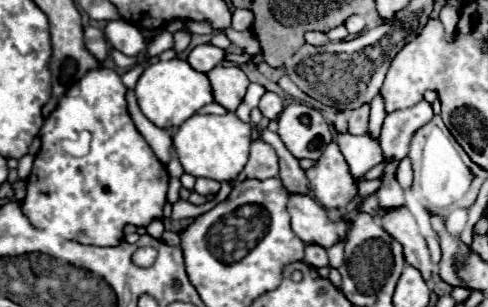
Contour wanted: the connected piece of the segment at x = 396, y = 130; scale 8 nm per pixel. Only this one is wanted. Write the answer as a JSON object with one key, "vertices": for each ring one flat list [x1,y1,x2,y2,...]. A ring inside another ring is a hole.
{"vertices":[[426,100,418,102,412,108,398,110,386,116,382,126,382,136,380,136,386,168,398,168,400,160,408,154,408,144,412,134,420,126,430,122,432,116,434,116,432,104]]}

